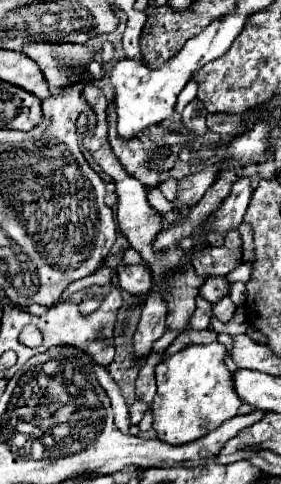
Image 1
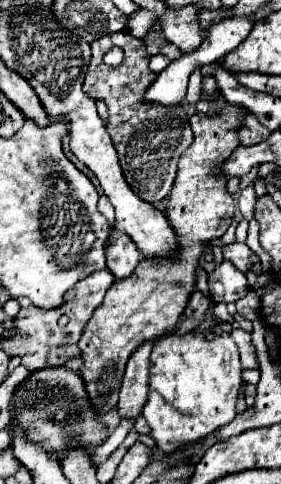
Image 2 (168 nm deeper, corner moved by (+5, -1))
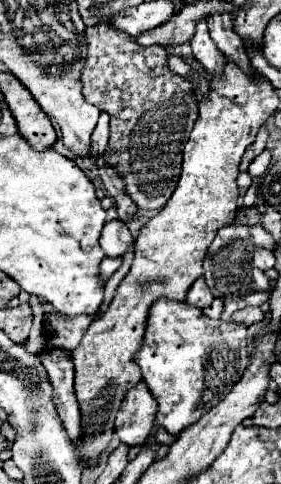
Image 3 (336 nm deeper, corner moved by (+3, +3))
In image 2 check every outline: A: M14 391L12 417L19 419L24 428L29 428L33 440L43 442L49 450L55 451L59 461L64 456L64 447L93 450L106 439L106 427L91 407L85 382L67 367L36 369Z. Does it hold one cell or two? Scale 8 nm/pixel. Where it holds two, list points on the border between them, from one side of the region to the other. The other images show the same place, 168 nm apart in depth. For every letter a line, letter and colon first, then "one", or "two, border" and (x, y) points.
A: one

